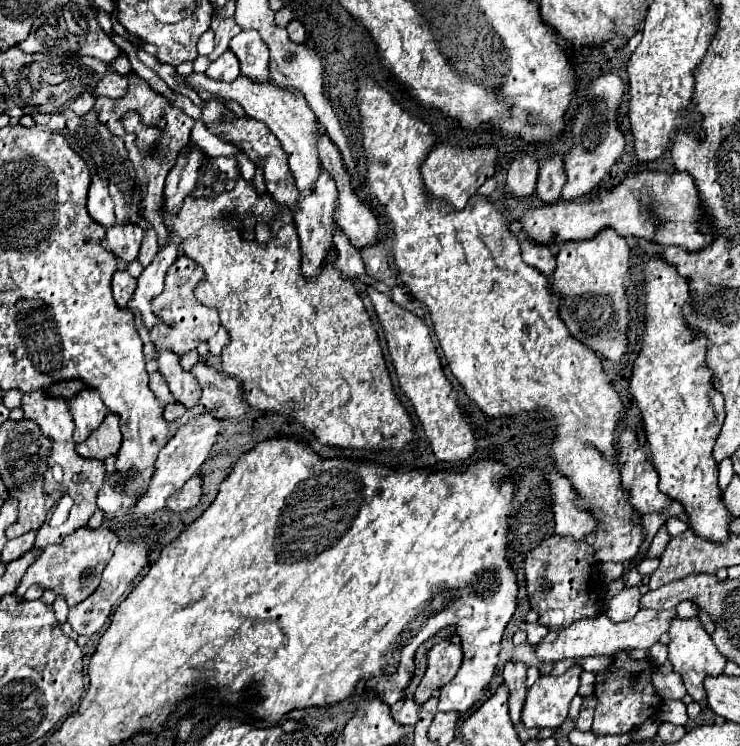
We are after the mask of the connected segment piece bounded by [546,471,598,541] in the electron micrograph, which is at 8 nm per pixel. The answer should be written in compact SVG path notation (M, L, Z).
M550 471L546 475L546 481L550 483L554 499L554 531L564 537L570 535L574 537L574 541L582 541L586 535L594 533L598 529L596 517L590 511L578 507L580 497L578 493L574 493L572 483L558 471Z

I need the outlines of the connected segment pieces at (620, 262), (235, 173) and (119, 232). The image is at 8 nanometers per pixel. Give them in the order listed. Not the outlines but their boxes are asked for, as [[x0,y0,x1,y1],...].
[[552,227,630,361],[216,157,240,183],[102,221,144,261]]

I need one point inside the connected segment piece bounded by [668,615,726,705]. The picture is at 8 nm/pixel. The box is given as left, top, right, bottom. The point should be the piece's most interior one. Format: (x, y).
(693, 654)

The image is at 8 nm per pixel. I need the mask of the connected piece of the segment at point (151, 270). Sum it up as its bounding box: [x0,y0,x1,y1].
[128,237,178,327]

